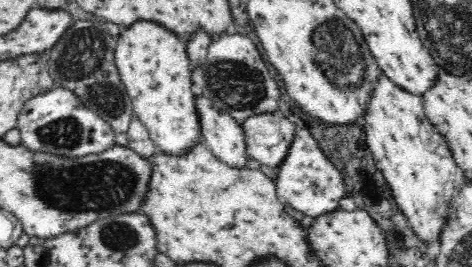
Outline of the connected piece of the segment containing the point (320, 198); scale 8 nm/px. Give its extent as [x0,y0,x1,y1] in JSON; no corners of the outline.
[276,126,349,218]

